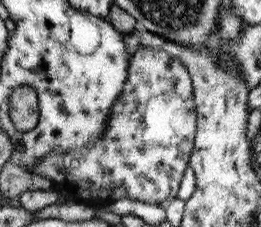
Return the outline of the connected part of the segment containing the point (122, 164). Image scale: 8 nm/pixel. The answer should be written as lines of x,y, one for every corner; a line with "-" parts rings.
141,45
130,56
127,80
121,92
109,111
105,130
101,134
103,138
99,136
99,140
91,148
73,148
65,154
49,152
35,166
29,168
29,172
49,179
53,190
71,204
88,203
96,207
128,198
161,206
161,202
171,201
178,191
181,177
188,167
196,131
191,79
185,65
161,49

